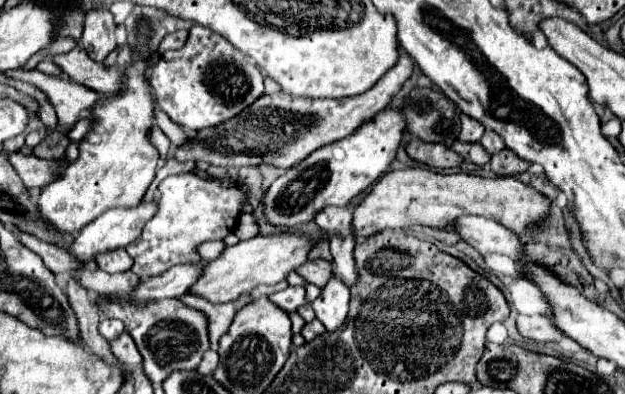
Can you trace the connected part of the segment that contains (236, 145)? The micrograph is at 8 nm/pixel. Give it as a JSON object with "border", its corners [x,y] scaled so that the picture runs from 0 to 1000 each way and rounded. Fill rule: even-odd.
{"border":[[[642,119],[638,129],[642,140],[632,170],[622,175],[587,236],[555,251],[491,251],[462,246],[456,236],[418,241],[379,297],[334,322],[338,348],[322,353],[315,343],[299,368],[283,373],[277,398],[283,409],[328,409],[350,424],[437,419],[446,429],[462,429],[494,398],[504,378],[562,343],[574,317],[581,317],[581,307],[594,302],[622,266],[629,241],[635,241],[645,211],[661,190],[661,155],[654,135],[645,135]]]}

